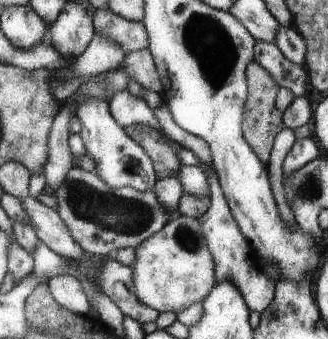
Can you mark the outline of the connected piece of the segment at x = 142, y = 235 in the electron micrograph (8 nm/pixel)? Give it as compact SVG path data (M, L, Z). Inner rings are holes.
M76 165L68 170L64 180L52 191L57 198L58 214L64 219L72 238L90 255L106 257L124 247L138 247L152 235L166 227L172 219L180 216L178 209L167 211L157 199L154 189L147 191L132 187L112 188L94 171L85 171Z

